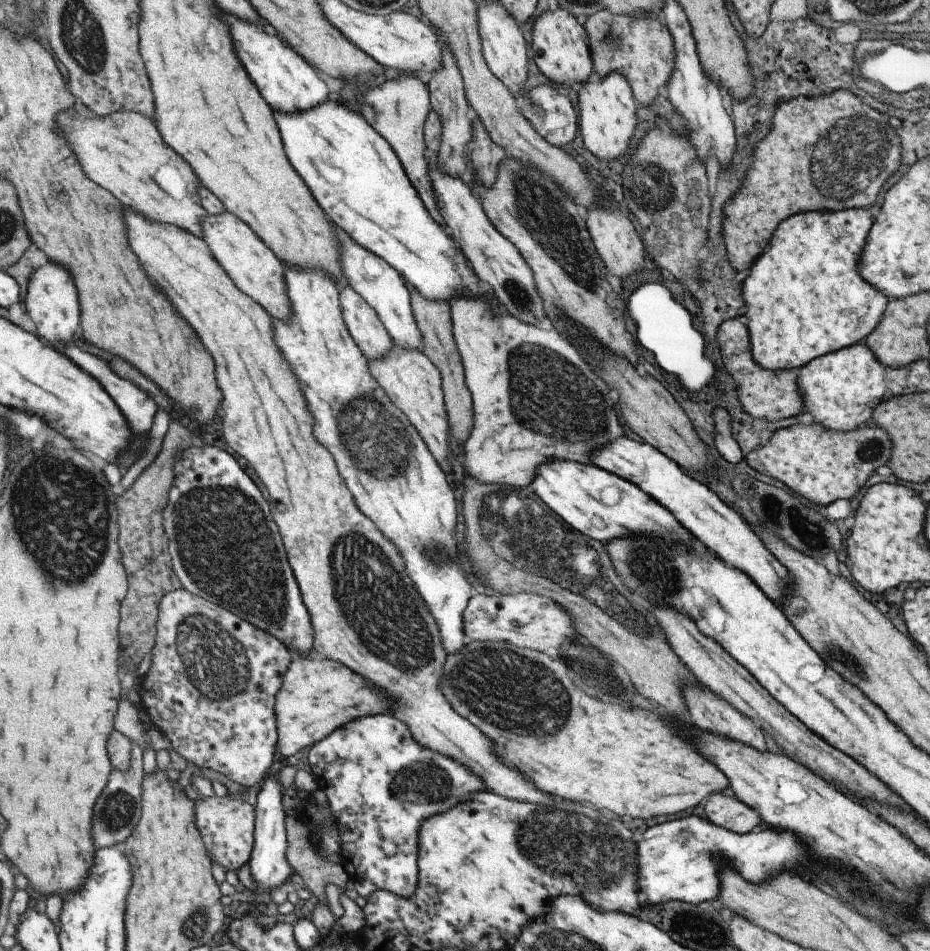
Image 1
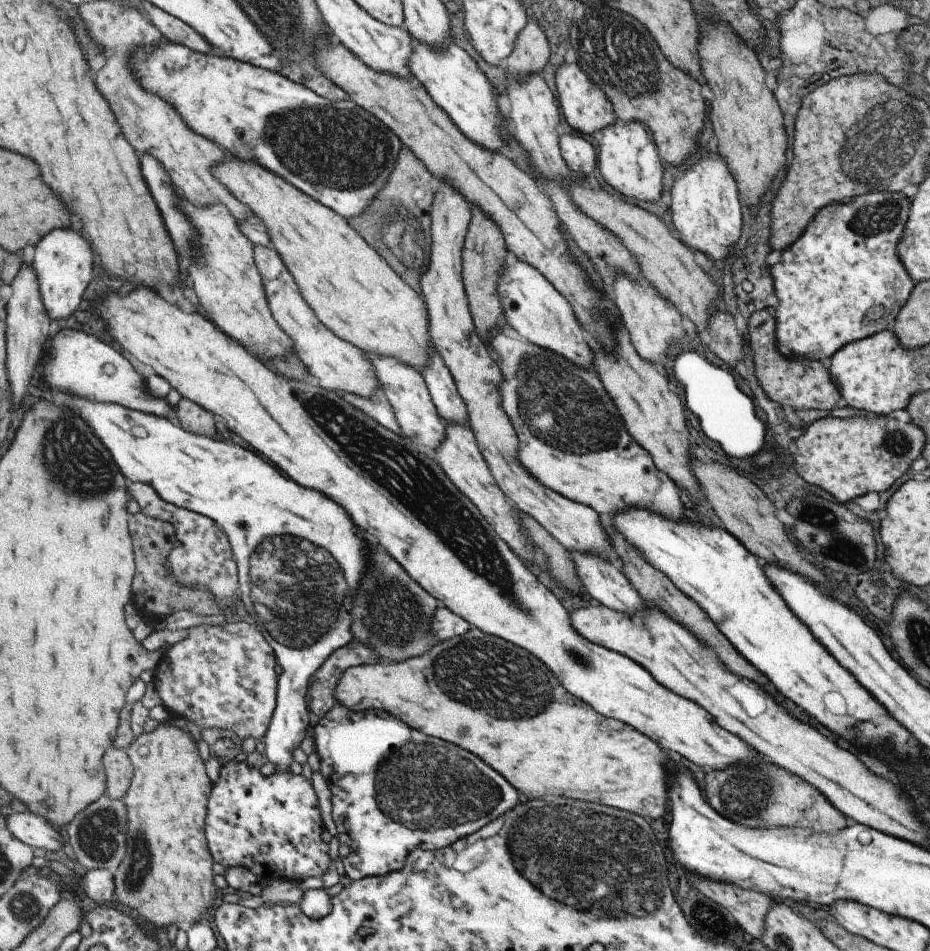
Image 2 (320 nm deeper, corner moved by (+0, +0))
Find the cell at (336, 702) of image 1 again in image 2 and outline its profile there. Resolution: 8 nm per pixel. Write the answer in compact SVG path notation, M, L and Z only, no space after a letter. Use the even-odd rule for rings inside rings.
M477 628L467 630L463 636L433 644L423 656L400 663L379 662L349 667L339 677L334 695L336 704L349 710L379 709L402 720L409 728L453 742L497 770L527 798L541 798L545 794L567 796L629 810L653 820L665 812L665 774L668 771L663 766L663 760L667 760L663 750L659 750L647 736L635 732L632 726L604 717L580 698L567 694L553 674L529 652L501 638L487 636Z

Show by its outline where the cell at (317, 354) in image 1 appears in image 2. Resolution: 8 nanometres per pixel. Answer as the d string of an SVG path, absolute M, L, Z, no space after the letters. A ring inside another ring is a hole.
M380 388L374 393L372 397L364 399L352 394L340 392L342 399L347 403L360 410L362 414L370 416L379 425L383 425L386 429L405 437L400 431L394 419L394 414L391 406L385 398L384 392Z

